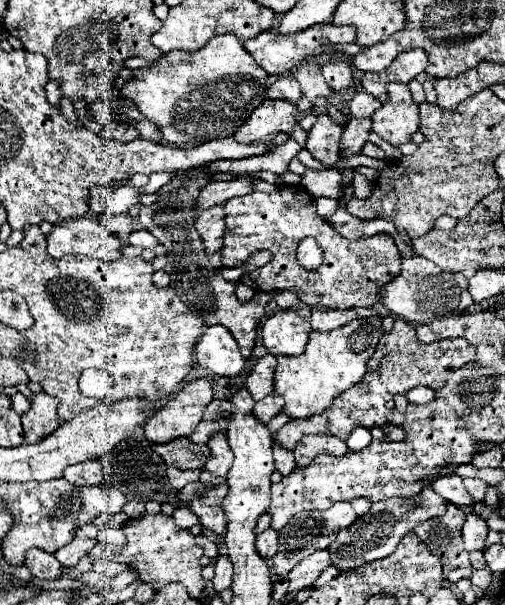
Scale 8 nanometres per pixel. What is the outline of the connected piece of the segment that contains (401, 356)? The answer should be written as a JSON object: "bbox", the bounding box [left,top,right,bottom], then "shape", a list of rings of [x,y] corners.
{"bbox":[276,318,476,450],"shape":[[[398,318],[394,322],[394,330],[382,336],[376,352],[370,356],[368,372],[362,378],[362,382],[358,382],[348,392],[342,392],[340,396],[336,396],[332,406],[326,408],[324,412],[308,416],[308,418],[292,418],[290,422],[286,422],[276,434],[278,444],[284,446],[286,450],[294,450],[294,446],[304,434],[322,434],[322,432],[348,440],[352,428],[356,426],[364,426],[364,428],[382,426],[382,430],[388,434],[394,426],[388,424],[386,416],[394,408],[396,394],[406,394],[410,388],[420,386],[420,384],[440,390],[450,378],[450,374],[462,368],[464,364],[468,364],[474,358],[474,354],[476,354],[474,346],[464,338],[440,340],[434,344],[420,344],[420,340],[416,338],[414,326]]]}

